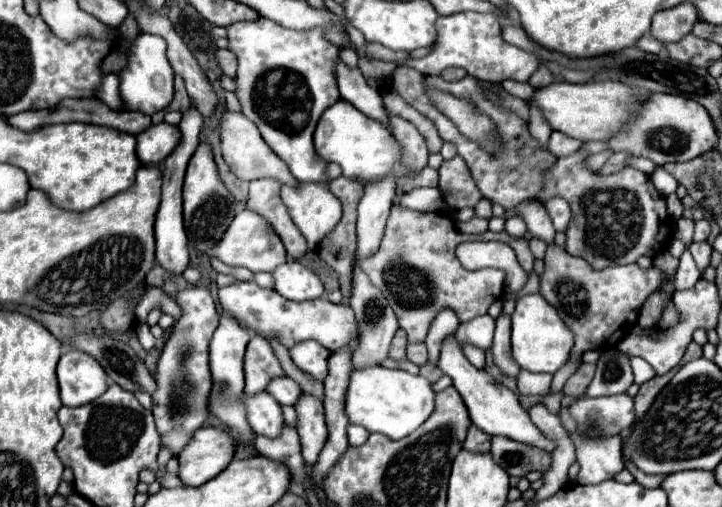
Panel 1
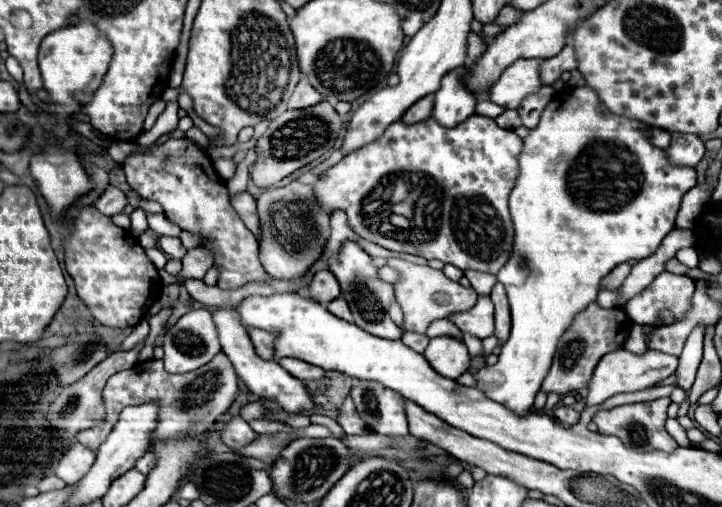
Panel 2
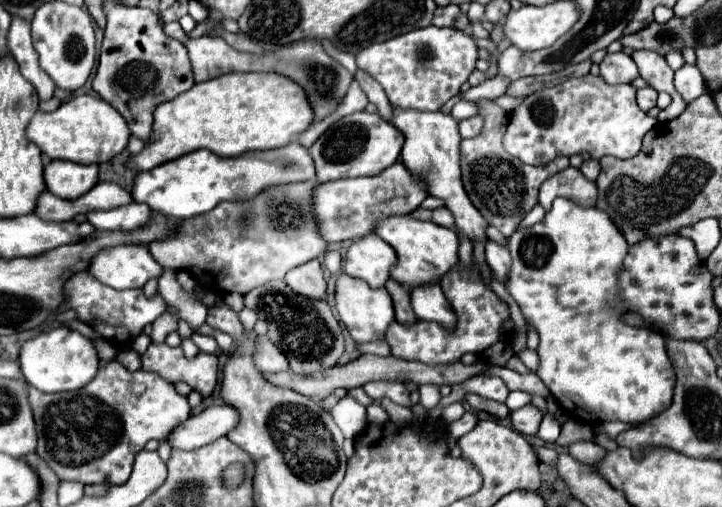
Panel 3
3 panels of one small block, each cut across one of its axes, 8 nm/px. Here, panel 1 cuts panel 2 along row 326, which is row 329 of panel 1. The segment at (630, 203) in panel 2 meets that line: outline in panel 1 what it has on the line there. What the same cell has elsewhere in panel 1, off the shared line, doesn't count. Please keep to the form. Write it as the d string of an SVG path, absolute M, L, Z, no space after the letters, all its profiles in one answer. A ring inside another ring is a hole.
M528 294L516 302L516 310L512 314L512 354L524 370L554 374L568 362L572 342L572 332L564 322L560 322L556 310L544 302L542 294Z

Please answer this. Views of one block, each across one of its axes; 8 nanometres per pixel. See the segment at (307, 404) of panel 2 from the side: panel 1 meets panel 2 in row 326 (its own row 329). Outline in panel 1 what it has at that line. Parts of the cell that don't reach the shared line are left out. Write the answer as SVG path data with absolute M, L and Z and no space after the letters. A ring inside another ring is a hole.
M222 316L220 326L216 328L212 342L210 342L210 370L214 378L214 386L210 392L210 412L218 416L232 434L238 438L244 438L242 444L252 444L250 440L250 428L244 420L244 406L240 406L240 394L244 392L244 374L242 374L242 360L244 360L244 350L250 340L250 332L242 328L232 316Z

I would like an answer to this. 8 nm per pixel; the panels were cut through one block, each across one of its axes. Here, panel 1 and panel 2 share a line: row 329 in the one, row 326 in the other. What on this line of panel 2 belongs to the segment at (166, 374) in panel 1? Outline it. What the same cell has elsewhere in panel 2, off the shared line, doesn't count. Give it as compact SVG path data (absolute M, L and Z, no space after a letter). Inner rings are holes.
M192 310L188 314L184 314L166 334L164 338L164 368L172 374L184 374L184 372L192 372L198 370L200 366L208 364L216 354L222 352L220 348L220 340L218 340L218 330L214 326L212 314L208 310Z

